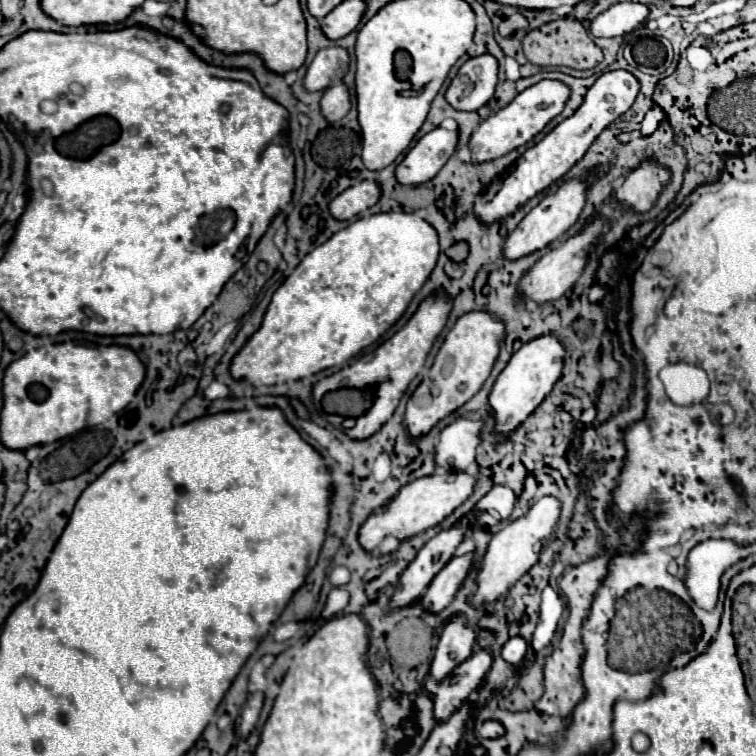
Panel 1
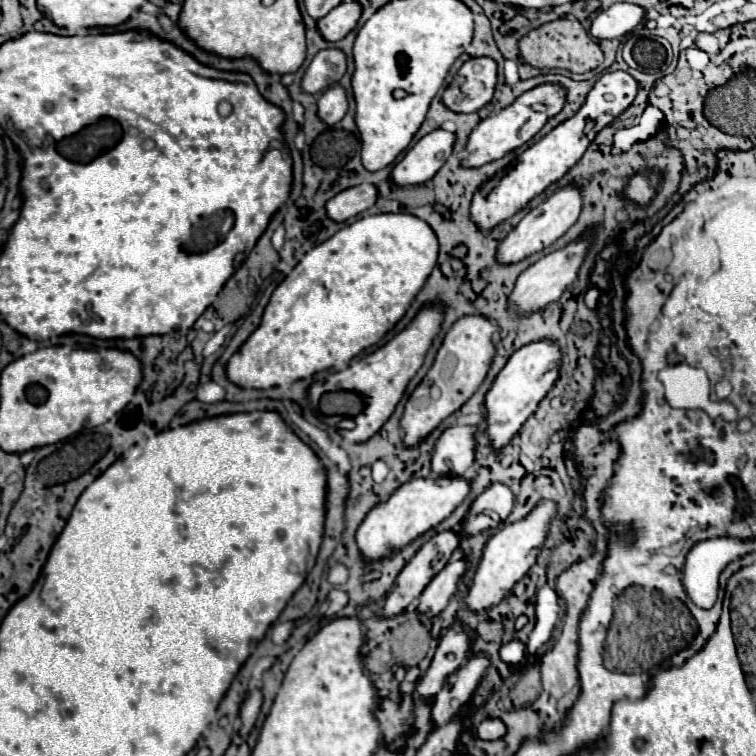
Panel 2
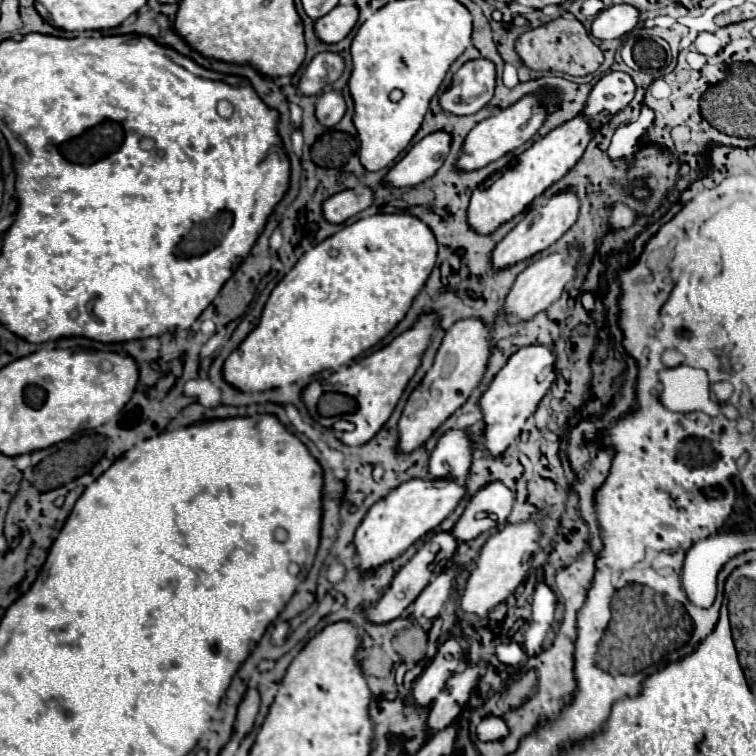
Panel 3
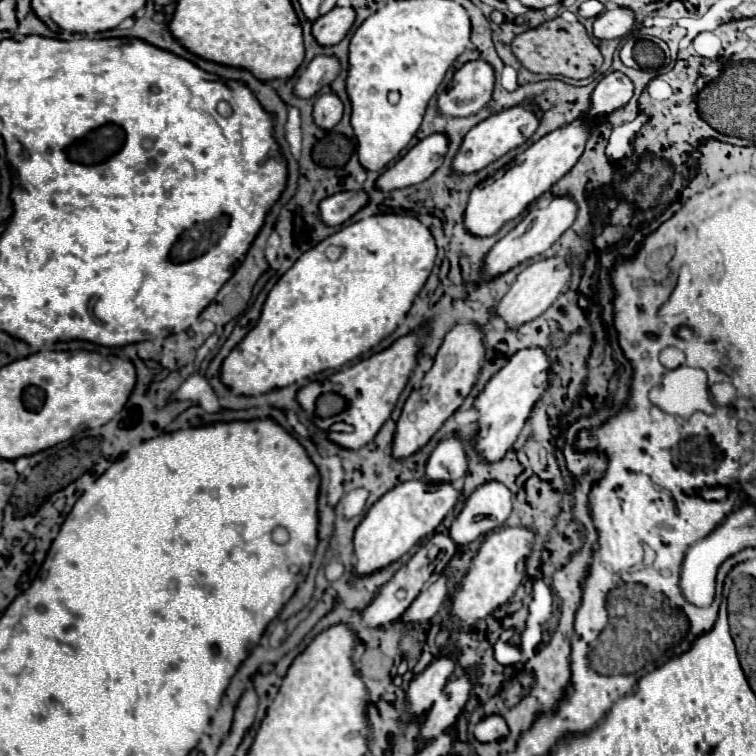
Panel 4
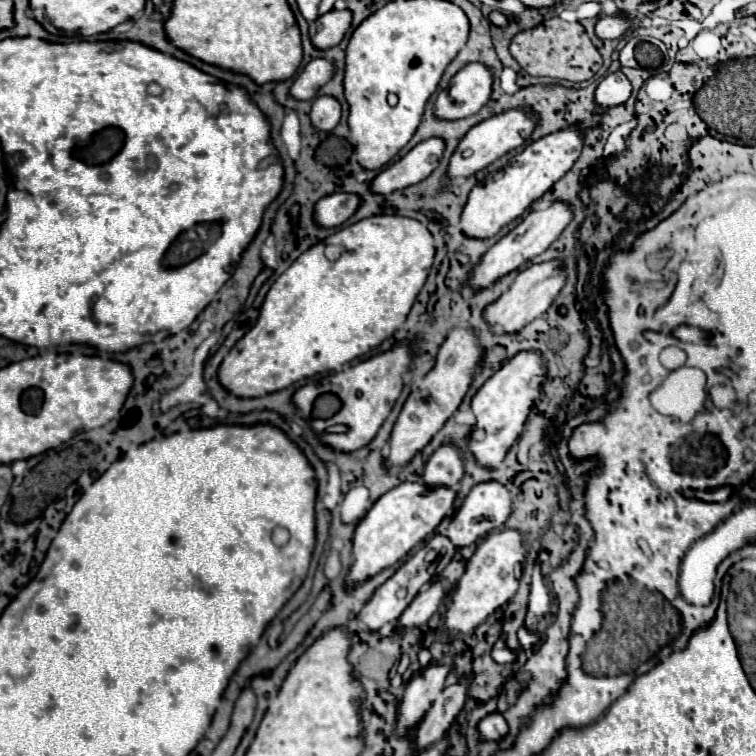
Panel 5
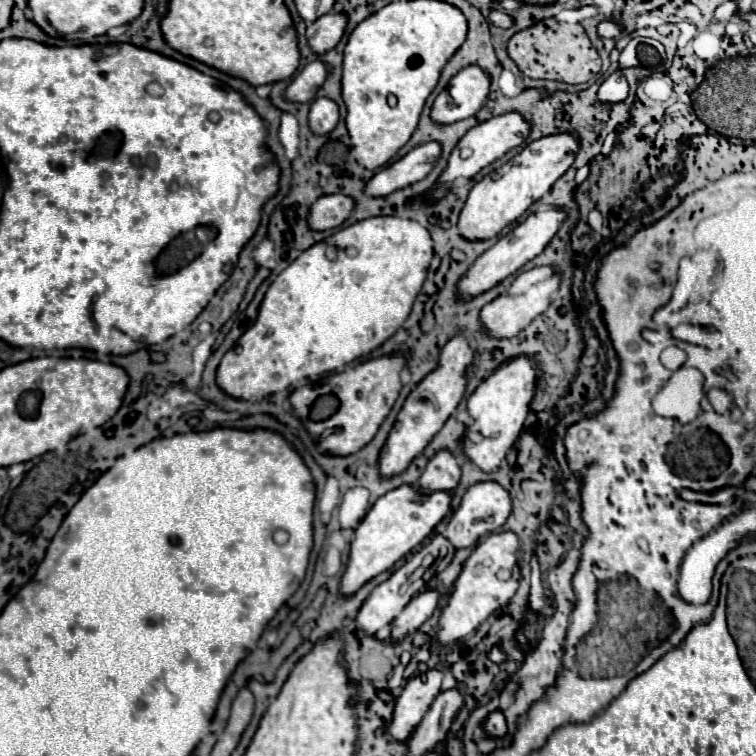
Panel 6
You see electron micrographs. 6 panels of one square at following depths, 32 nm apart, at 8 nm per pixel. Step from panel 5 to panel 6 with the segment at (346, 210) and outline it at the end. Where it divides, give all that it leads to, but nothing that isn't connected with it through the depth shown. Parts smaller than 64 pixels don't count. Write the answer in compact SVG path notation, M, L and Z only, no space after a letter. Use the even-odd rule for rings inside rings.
M340 194L322 196L310 208L308 222L314 230L338 228L352 214L354 206L356 206L356 202L350 196L340 196Z

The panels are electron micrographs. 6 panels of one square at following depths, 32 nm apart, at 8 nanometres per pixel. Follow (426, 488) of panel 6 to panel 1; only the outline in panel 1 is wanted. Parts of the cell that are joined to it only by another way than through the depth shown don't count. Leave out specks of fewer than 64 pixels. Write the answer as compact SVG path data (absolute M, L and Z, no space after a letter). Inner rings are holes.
M458 416L448 424L436 446L436 464L440 468L456 468L474 474L476 472L476 448L480 446L484 420L472 420Z

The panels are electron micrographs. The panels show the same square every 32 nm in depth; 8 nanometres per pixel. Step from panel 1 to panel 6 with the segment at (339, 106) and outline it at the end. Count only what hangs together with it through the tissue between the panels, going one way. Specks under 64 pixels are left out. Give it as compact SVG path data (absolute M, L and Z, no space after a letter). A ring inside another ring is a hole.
M316 98L312 102L308 118L310 118L312 132L316 132L316 134L328 134L338 124L338 118L340 118L338 104L334 100L330 100L330 98Z

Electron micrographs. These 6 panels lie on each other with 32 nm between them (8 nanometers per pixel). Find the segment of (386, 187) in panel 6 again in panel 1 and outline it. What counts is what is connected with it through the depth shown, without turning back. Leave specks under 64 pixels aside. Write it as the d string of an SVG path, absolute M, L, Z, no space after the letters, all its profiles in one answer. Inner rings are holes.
M434 128L422 136L406 158L396 168L396 178L402 184L422 184L432 180L456 150L458 132Z

